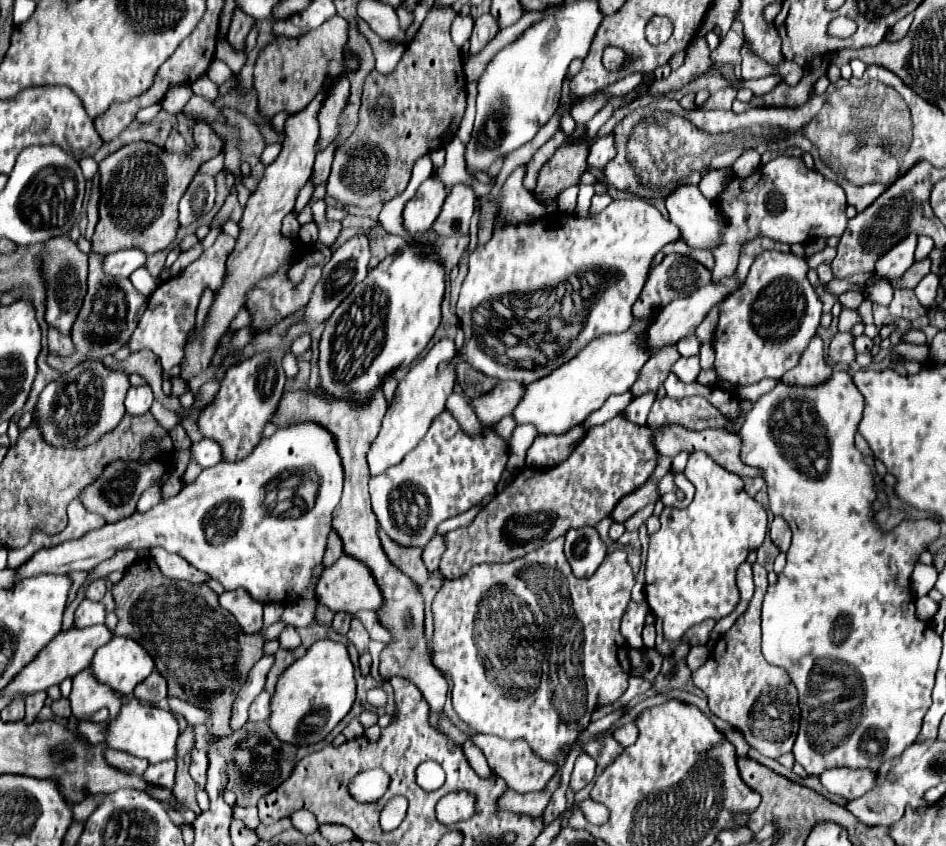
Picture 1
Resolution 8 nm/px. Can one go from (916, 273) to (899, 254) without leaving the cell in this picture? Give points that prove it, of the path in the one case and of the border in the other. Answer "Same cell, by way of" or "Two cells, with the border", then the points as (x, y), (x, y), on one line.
Two cells, with the border (888, 280), (896, 280), (901, 278), (901, 276), (903, 276), (903, 274), (905, 274), (905, 272), (916, 261)

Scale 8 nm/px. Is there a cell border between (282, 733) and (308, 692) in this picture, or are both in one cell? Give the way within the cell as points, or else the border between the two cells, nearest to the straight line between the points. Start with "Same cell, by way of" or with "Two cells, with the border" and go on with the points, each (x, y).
Same cell, by way of (289, 713)

